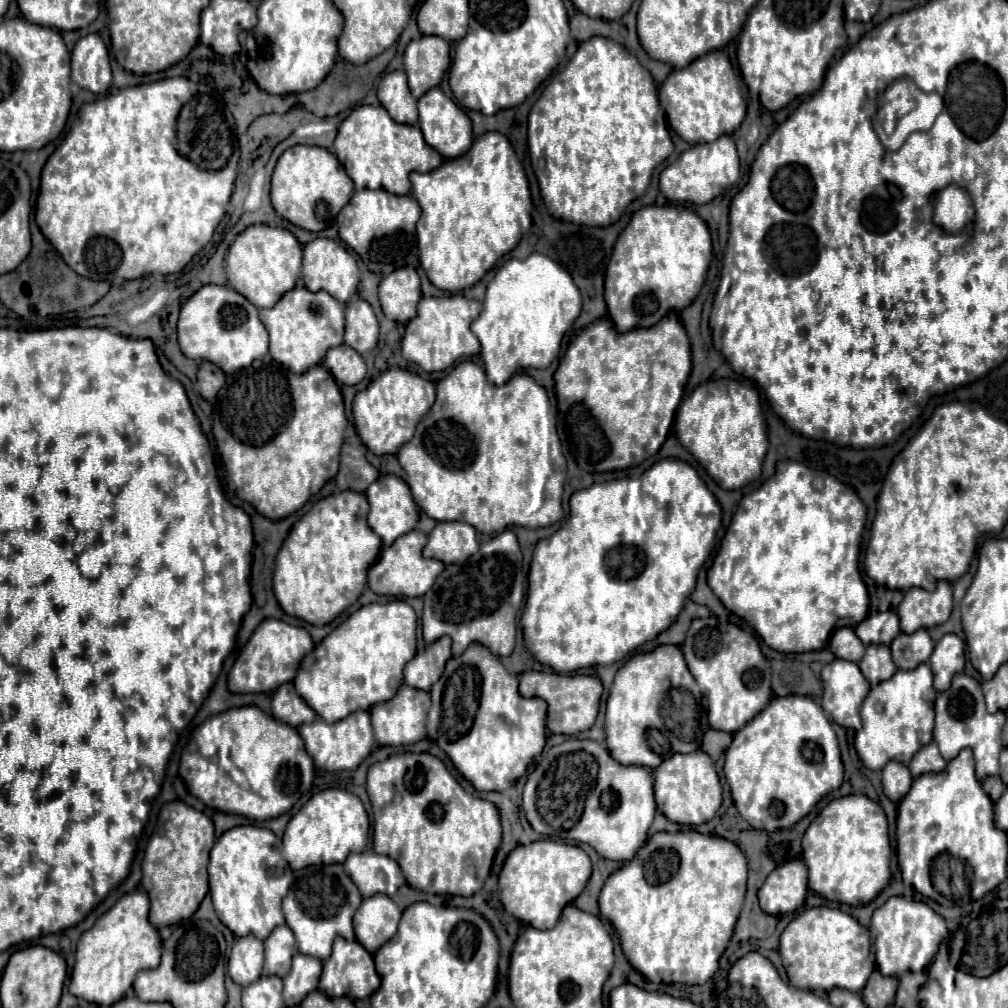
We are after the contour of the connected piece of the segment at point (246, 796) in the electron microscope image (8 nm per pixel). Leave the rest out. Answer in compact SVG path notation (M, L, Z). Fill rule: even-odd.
M256 705L236 707L228 709L226 713L212 715L193 730L183 751L185 752L181 755L179 774L194 796L204 801L204 805L208 801L212 809L238 813L256 821L274 819L292 809L300 795L310 791L312 779L315 777L312 757L308 757L298 731L290 725L284 725L282 721L276 721L272 715L266 715Z

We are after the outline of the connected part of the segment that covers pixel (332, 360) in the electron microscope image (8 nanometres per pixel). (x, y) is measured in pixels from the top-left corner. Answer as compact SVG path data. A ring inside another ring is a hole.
M338 345L328 349L324 367L334 375L334 379L342 385L356 385L366 375L366 365L360 353L356 353L348 345Z

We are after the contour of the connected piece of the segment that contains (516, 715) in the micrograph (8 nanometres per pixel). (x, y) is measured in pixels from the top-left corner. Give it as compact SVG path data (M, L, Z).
M472 643L460 657L446 663L442 677L430 687L432 707L428 711L428 737L452 759L456 769L478 791L504 791L522 777L546 743L546 705L540 697L526 699L518 693L518 677L508 673L504 665L484 645Z

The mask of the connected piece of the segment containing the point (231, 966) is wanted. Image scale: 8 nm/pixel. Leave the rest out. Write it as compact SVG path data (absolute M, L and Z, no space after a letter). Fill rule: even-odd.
M246 935L234 941L230 959L228 959L228 975L238 985L250 985L262 973L264 961L264 945L254 935Z

